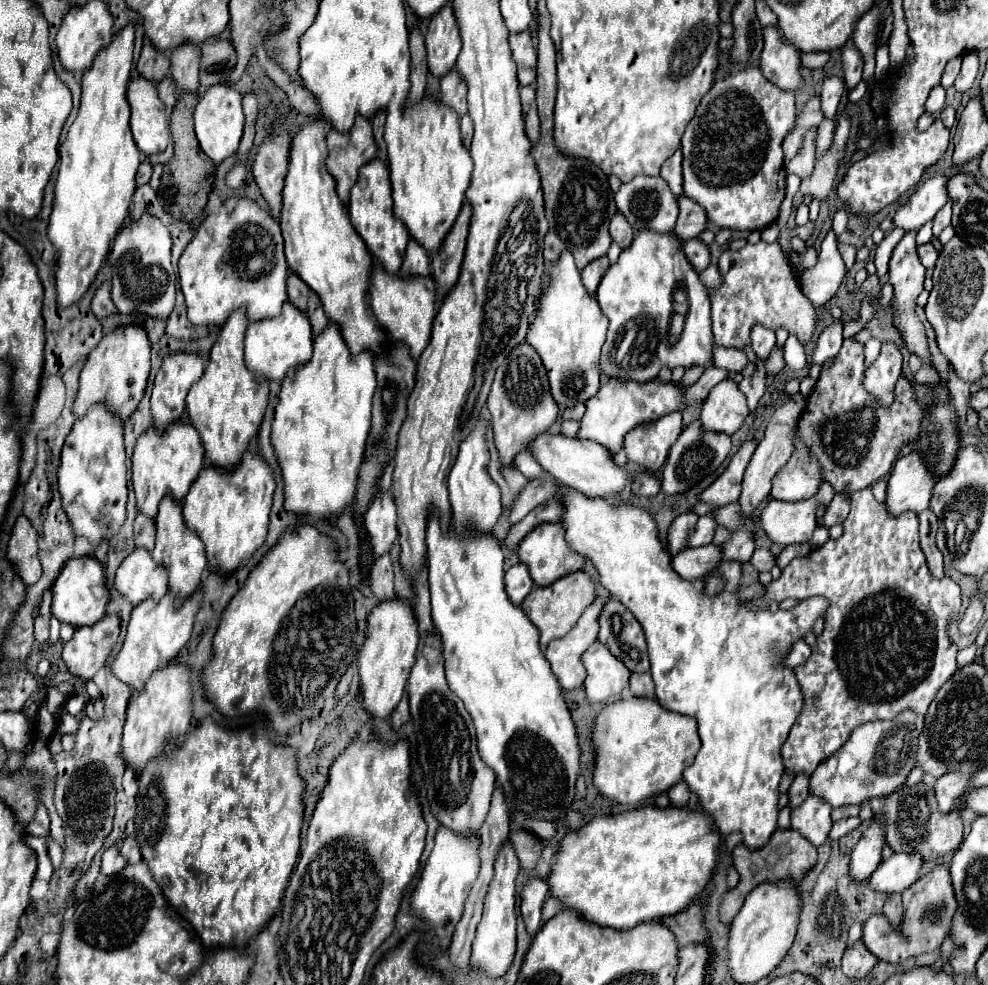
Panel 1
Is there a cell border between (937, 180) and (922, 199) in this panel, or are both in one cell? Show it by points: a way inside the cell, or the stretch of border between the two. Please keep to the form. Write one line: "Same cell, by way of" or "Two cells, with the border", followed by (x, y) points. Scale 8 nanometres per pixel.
Same cell, by way of (922, 196)

